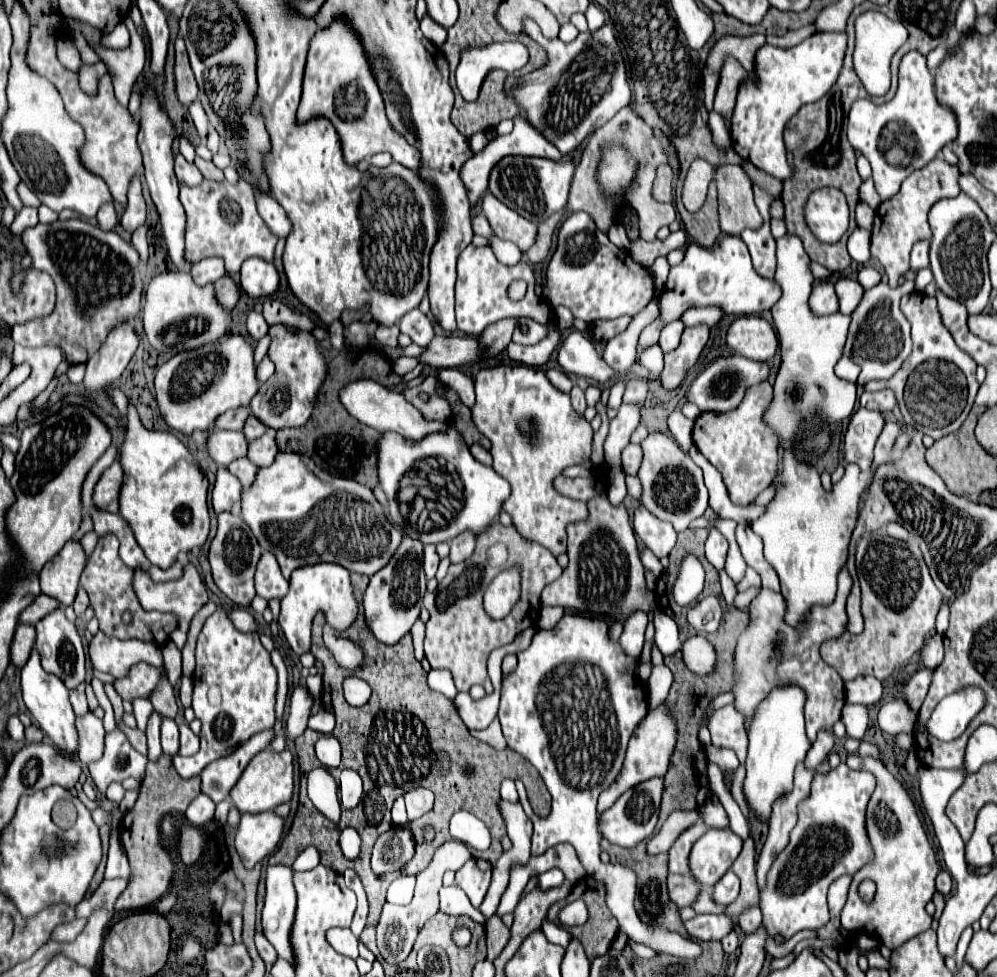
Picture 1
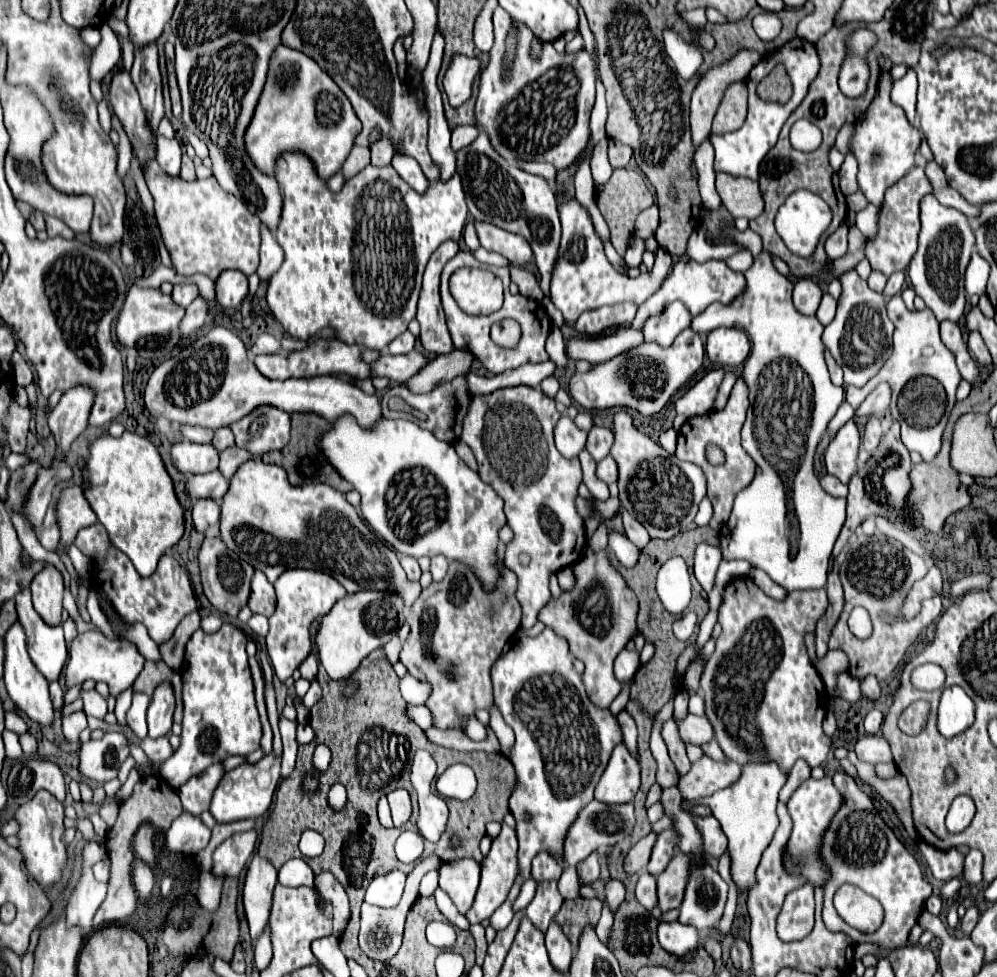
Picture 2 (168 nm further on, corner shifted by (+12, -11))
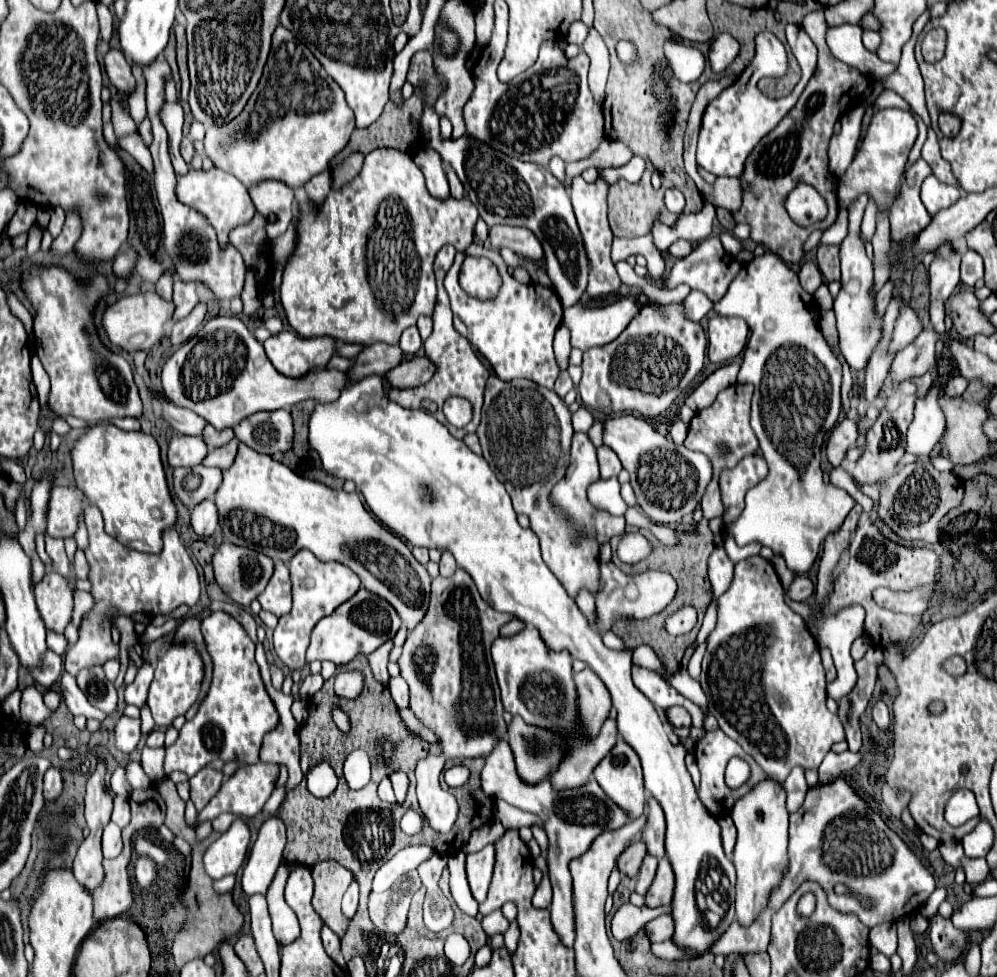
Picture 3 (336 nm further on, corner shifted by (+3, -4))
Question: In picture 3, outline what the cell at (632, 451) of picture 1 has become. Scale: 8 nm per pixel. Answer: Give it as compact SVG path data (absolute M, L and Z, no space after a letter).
M607 445L597 449L597 457L599 457L599 469L601 469L601 479L609 479L609 477L617 477L621 467L621 461L617 459L615 451L609 449Z

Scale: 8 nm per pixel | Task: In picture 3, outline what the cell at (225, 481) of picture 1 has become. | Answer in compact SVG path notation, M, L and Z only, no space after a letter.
M205 501L191 511L191 525L199 535L213 535L219 523L219 511L215 501Z

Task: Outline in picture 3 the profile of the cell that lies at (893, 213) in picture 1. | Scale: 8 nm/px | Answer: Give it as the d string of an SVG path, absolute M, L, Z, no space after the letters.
M919 159L911 169L905 171L905 179L901 183L899 195L891 205L891 241L897 245L913 241L929 223L931 215L921 203L919 191L925 177L931 175L931 167Z

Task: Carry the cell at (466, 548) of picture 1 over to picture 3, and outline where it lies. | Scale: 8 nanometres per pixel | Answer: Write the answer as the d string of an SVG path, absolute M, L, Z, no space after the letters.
M445 551L443 557L441 557L441 561L439 561L439 567L441 567L441 575L443 575L443 577L451 577L453 571L457 569L457 563L455 563L453 555Z

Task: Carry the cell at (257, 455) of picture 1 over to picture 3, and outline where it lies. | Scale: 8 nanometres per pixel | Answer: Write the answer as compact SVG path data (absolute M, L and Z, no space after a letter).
M233 439L233 441L229 441L227 445L223 445L223 447L219 447L219 449L213 449L207 457L205 457L205 461L203 461L203 465L207 465L207 467L219 467L219 469L229 469L231 465L233 465L233 461L235 461L235 455L237 455L237 439Z

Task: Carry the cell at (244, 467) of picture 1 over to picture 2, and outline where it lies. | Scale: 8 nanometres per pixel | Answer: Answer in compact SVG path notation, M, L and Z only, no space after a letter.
M208 472L208 474L188 474L186 476L186 492L192 500L198 498L212 498L220 500L228 490L228 480L218 472Z

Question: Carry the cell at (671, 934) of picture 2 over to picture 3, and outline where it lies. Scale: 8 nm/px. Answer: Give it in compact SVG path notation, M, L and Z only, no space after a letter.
M661 915L661 917L653 919L653 921L649 921L645 925L645 929L649 931L649 939L653 939L653 943L673 939L673 931L675 931L673 917L671 915Z

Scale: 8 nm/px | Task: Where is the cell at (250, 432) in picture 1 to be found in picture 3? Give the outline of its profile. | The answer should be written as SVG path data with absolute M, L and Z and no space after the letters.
M207 425L205 431L203 431L203 439L209 445L209 449L215 449L215 447L221 447L221 445L229 443L233 437L235 437L235 433L233 433L231 427L225 427L225 429L217 431L213 425Z

